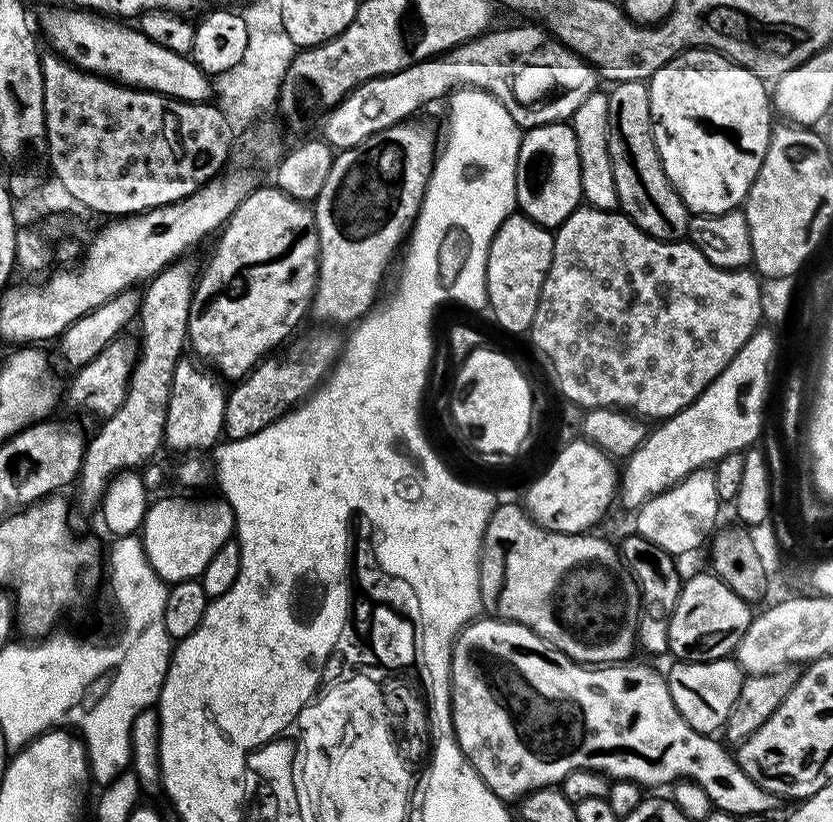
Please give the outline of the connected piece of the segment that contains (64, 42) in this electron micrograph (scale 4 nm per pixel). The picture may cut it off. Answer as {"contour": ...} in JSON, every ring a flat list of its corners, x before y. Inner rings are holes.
{"contour":[[66,8,50,10,40,20,53,49,76,68,102,75,125,87,141,88,188,103,203,103,209,99,209,77,187,55,154,43,139,29,106,27,95,18,98,19,87,11]]}

